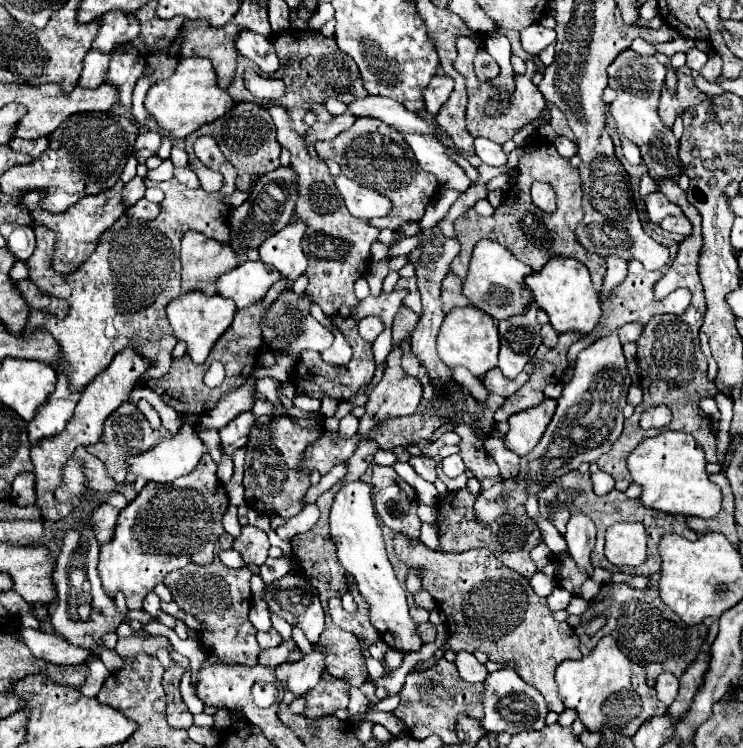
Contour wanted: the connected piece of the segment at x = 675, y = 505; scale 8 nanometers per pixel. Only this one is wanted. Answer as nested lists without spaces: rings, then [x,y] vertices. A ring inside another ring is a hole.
[[[663,432],[643,440],[627,458],[633,482],[643,486],[641,502],[669,514],[713,518],[721,508],[721,490],[707,478],[707,460],[701,444],[685,432]]]

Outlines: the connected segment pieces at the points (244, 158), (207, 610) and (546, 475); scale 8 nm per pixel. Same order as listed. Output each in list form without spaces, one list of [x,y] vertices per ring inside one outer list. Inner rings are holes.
[[[241,102],[235,108],[231,108],[221,120],[215,120],[213,124],[207,124],[207,126],[201,126],[193,134],[189,134],[189,138],[185,138],[185,144],[187,144],[185,152],[189,154],[189,166],[191,166],[191,158],[195,160],[193,144],[201,134],[209,134],[219,142],[219,148],[223,150],[225,158],[239,170],[239,178],[237,178],[235,186],[243,192],[247,192],[251,188],[251,180],[257,174],[261,176],[265,172],[271,172],[275,166],[279,166],[281,144],[275,140],[273,120],[271,120],[269,112],[263,106],[255,106],[253,102]]]
[[[219,556],[207,566],[187,564],[181,570],[169,572],[165,578],[165,586],[171,590],[173,600],[185,612],[197,616],[209,630],[199,632],[199,642],[207,648],[209,656],[215,656],[227,664],[245,664],[255,666],[257,656],[261,652],[255,640],[255,626],[249,622],[251,608],[251,570],[249,568],[227,568]]]
[[[611,332],[609,336],[585,348],[577,356],[573,372],[573,378],[563,384],[555,416],[547,426],[543,438],[539,440],[537,448],[521,458],[521,470],[517,480],[501,480],[491,490],[481,492],[481,496],[477,498],[475,512],[483,524],[489,524],[491,520],[499,518],[509,508],[523,506],[527,492],[537,494],[549,484],[551,478],[577,470],[581,462],[595,462],[601,454],[609,452],[613,442],[621,436],[623,408],[627,390],[631,386],[631,374],[627,370],[617,332]],[[535,476],[539,476],[541,482],[537,482]]]

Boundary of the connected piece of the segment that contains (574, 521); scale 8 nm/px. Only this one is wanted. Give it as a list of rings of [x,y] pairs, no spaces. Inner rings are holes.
[[[577,512],[567,524],[565,540],[569,546],[569,554],[575,560],[575,564],[581,568],[581,572],[587,572],[587,576],[593,576],[591,566],[591,550],[595,546],[595,524],[589,520],[589,516]]]

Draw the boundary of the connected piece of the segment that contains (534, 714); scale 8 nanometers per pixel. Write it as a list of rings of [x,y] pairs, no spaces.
[[[499,670],[489,674],[485,680],[485,690],[483,690],[483,706],[485,706],[485,716],[483,716],[483,726],[487,732],[527,732],[527,730],[541,730],[545,726],[545,716],[547,716],[547,704],[543,696],[525,684],[521,676],[517,676],[515,670]]]

